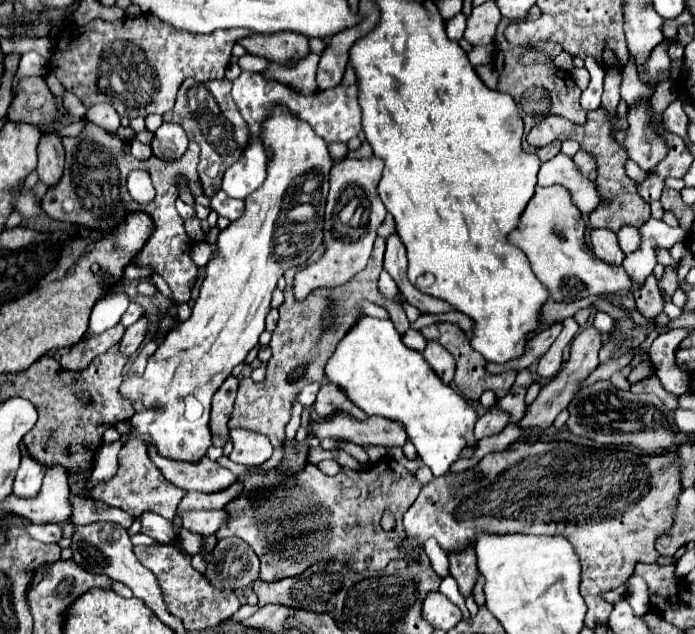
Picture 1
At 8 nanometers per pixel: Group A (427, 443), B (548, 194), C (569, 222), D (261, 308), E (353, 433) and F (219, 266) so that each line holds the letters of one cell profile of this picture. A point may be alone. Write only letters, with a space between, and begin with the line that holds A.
A
B C
D F
E

